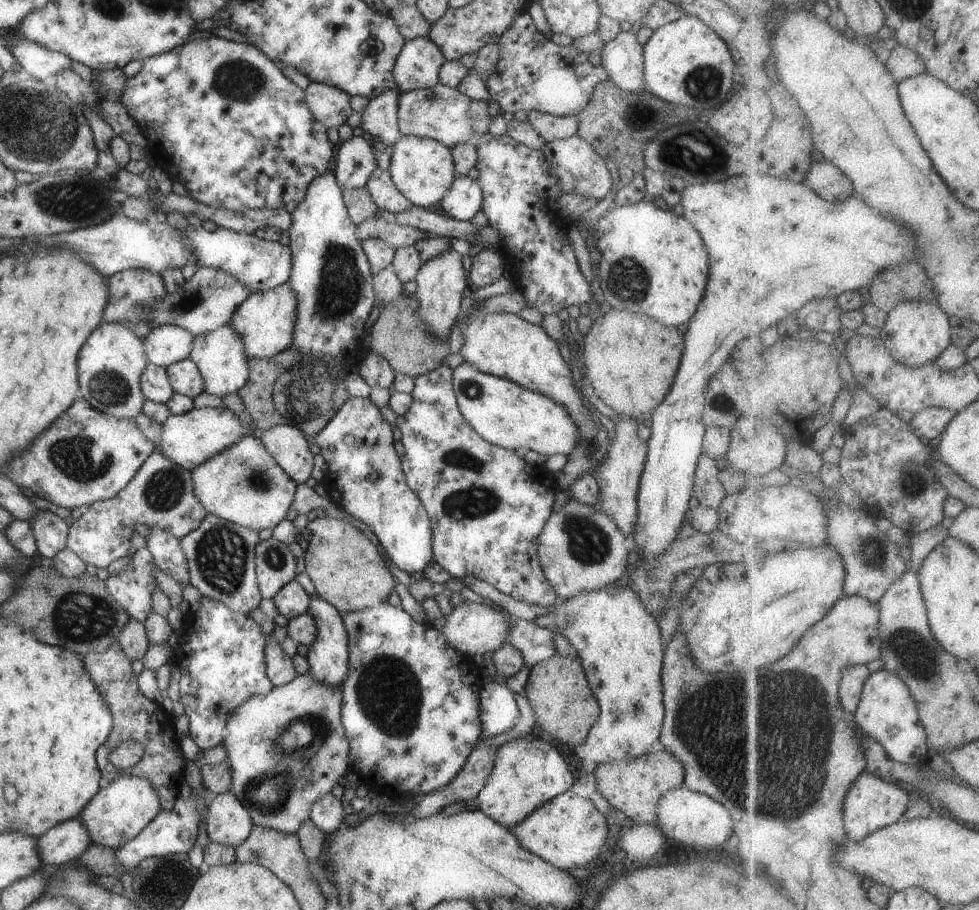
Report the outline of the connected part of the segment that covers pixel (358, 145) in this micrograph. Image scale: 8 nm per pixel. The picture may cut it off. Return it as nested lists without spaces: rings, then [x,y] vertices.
[[[352,137],[343,142],[334,158],[336,182],[342,190],[361,189],[366,186],[378,164],[369,137]]]

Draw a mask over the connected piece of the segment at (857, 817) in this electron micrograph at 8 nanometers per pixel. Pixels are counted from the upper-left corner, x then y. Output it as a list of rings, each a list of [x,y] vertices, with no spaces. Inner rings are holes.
[[[868,770],[860,774],[860,778],[856,780],[856,784],[850,788],[850,794],[846,798],[846,816],[848,816],[848,836],[854,842],[862,842],[866,840],[870,834],[878,832],[880,828],[892,826],[902,820],[910,808],[912,796],[908,790],[904,790],[898,784],[872,774]]]

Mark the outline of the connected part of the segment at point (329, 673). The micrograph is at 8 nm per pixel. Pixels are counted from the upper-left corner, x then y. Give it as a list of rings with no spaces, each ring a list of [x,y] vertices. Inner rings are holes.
[[[320,596],[311,597],[308,604],[308,616],[312,616],[316,620],[316,640],[309,645],[310,652],[306,654],[309,664],[309,674],[312,674],[318,682],[332,686],[332,688],[341,688],[342,682],[348,676],[348,639],[347,630],[342,620],[342,613],[332,606],[326,600],[322,600]]]

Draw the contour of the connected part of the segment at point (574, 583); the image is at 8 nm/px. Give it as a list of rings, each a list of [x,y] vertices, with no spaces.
[[[571,492],[560,510],[552,510],[538,536],[538,560],[559,600],[570,600],[582,592],[622,583],[632,561],[629,542],[616,522],[594,510],[594,506],[574,500]]]

